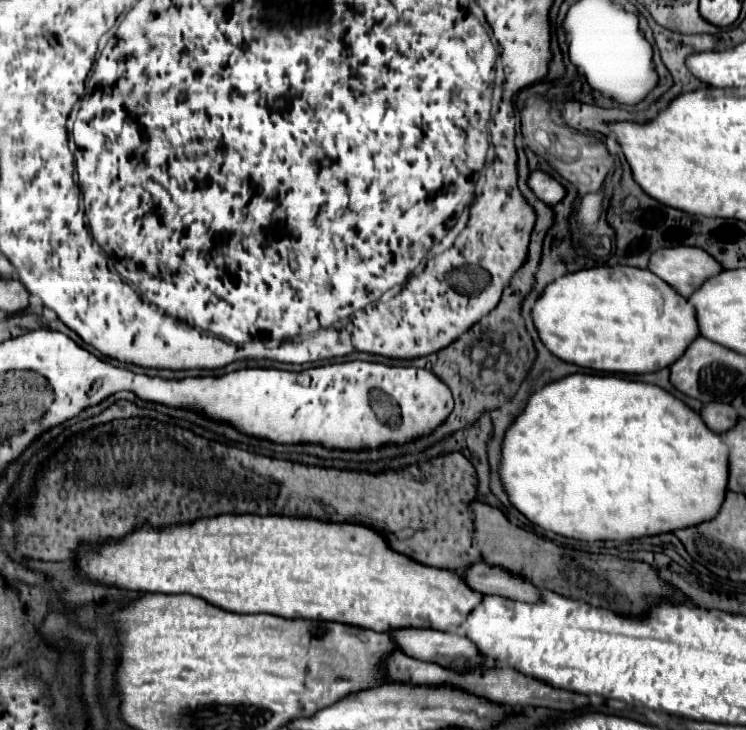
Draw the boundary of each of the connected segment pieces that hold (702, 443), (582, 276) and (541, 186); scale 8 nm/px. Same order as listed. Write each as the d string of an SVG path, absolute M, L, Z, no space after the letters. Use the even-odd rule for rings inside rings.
M576 373L570 377L564 377L560 381L554 381L540 391L536 391L522 415L514 421L512 427L508 427L504 445L502 445L502 463L500 463L500 475L504 481L504 487L510 495L510 501L516 505L520 513L524 513L532 523L540 525L546 531L578 539L578 541L624 541L624 539L640 539L640 537L652 537L660 533L672 533L676 529L694 527L698 523L704 523L708 519L714 519L724 503L724 495L728 489L728 445L720 439L718 433L710 431L702 417L692 411L686 403L676 399L672 393L664 391L658 385L652 383L640 383L640 381L626 381L622 377L614 375L584 375Z
M592 267L552 281L532 311L546 347L560 359L608 373L654 373L670 367L700 335L696 309L648 269Z
M532 171L528 185L548 205L556 205L558 201L562 201L566 197L566 187L560 185L552 175L548 175L544 171Z

